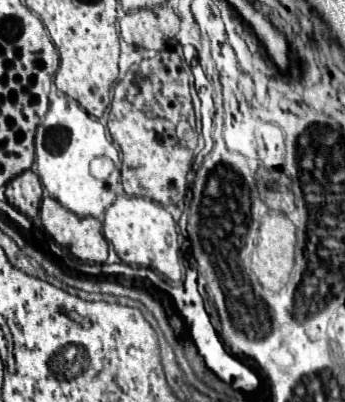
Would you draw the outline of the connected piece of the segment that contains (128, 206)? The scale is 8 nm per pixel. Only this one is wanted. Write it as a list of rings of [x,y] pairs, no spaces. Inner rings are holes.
[[[119,195],[115,203],[105,211],[103,219],[103,235],[109,243],[113,243],[119,259],[127,265],[143,265],[161,273],[167,281],[181,279],[181,245],[177,239],[177,223],[171,213],[159,205],[157,201],[143,197]]]

